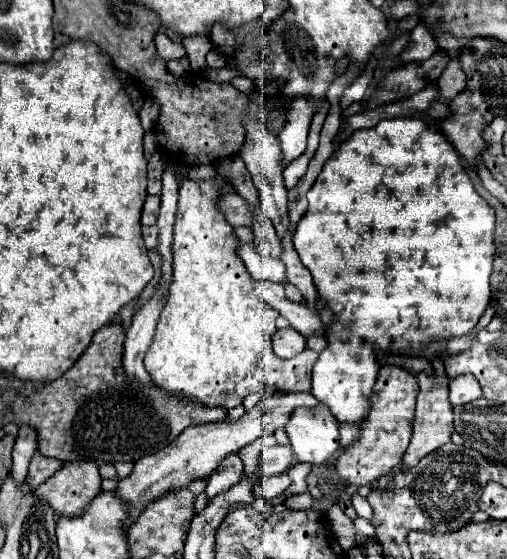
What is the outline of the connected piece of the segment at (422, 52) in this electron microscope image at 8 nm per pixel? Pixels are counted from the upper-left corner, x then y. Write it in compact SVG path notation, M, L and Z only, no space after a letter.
M420 22L412 34L410 34L410 44L402 52L404 62L412 60L428 60L436 52L436 38L432 38L432 30Z

